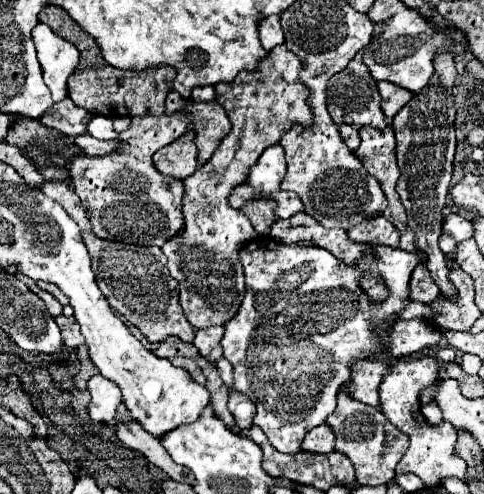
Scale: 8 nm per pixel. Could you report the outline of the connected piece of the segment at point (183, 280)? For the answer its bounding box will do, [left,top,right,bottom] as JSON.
[162,44,312,330]

